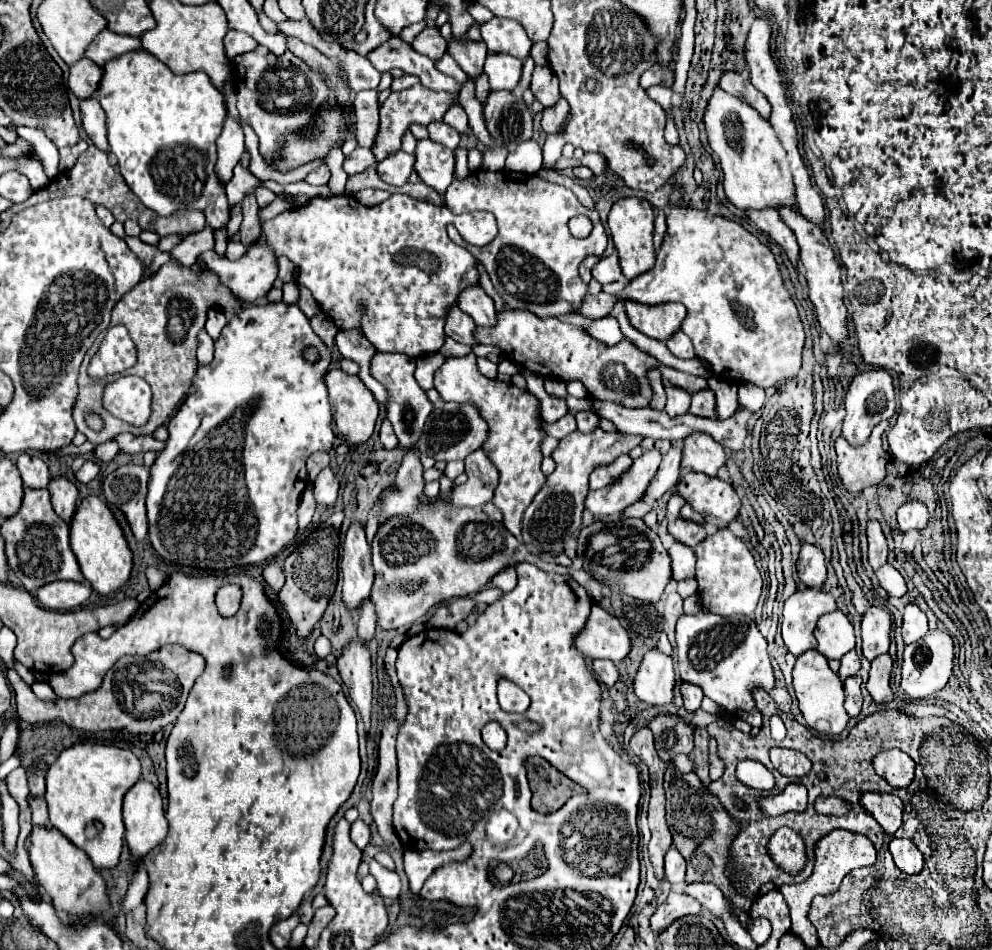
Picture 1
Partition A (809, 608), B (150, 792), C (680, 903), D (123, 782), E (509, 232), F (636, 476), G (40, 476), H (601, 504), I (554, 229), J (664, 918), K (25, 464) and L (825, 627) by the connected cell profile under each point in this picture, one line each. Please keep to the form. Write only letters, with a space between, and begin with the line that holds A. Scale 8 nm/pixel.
A
B
C J
D
E I
F H
G K
L

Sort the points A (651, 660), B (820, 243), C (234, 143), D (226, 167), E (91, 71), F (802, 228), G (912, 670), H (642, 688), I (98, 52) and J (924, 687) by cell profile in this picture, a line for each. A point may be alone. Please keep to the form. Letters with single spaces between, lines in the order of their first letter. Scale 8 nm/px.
A H
B F
C D
E
G J
I

